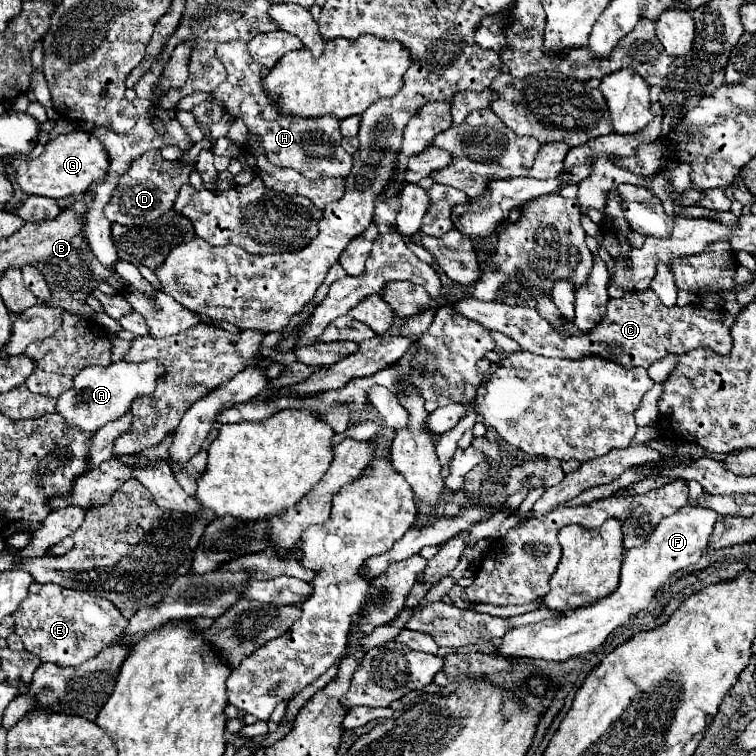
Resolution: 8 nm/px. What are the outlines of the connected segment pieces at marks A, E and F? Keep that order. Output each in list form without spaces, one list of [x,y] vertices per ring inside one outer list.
[[[117,361],[111,363],[109,367],[95,367],[95,365],[85,367],[75,377],[75,385],[57,399],[57,413],[63,415],[69,425],[81,431],[97,431],[105,423],[115,421],[117,417],[127,413],[127,409],[137,397],[151,395],[163,373],[165,369],[163,365],[159,365],[159,361],[141,361],[141,363]]]
[[[31,583],[29,595],[19,603],[13,619],[15,633],[23,639],[25,649],[41,661],[49,661],[59,667],[75,667],[95,657],[127,627],[127,619],[111,601],[93,597],[79,589],[61,589],[55,583]]]
[[[685,505],[677,513],[663,517],[655,533],[651,533],[651,537],[647,537],[647,541],[639,549],[625,551],[619,587],[615,589],[615,593],[611,593],[611,597],[603,597],[595,601],[595,605],[587,605],[587,609],[575,609],[575,613],[567,613],[551,621],[539,621],[539,623],[529,623],[529,625],[511,629],[501,639],[501,643],[497,643],[497,653],[503,657],[533,657],[533,659],[565,661],[573,655],[583,655],[601,647],[613,629],[625,625],[629,617],[637,615],[641,609],[645,609],[651,603],[651,599],[655,597],[655,591],[673,573],[699,561],[701,553],[707,549],[707,541],[715,521],[717,521],[717,513],[701,505]]]

